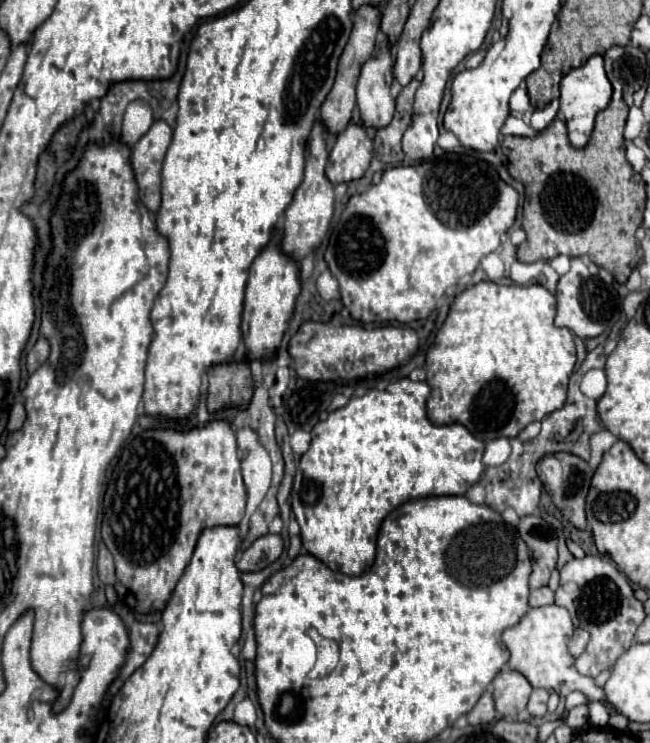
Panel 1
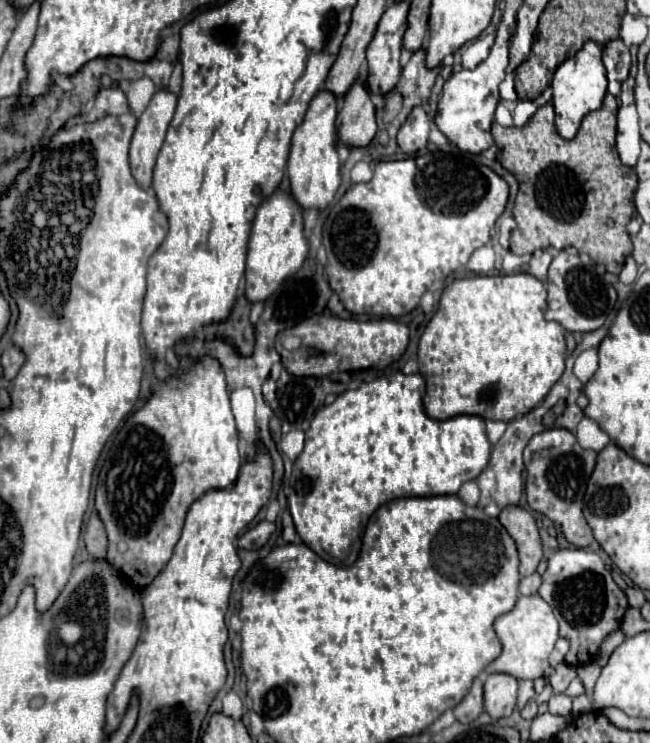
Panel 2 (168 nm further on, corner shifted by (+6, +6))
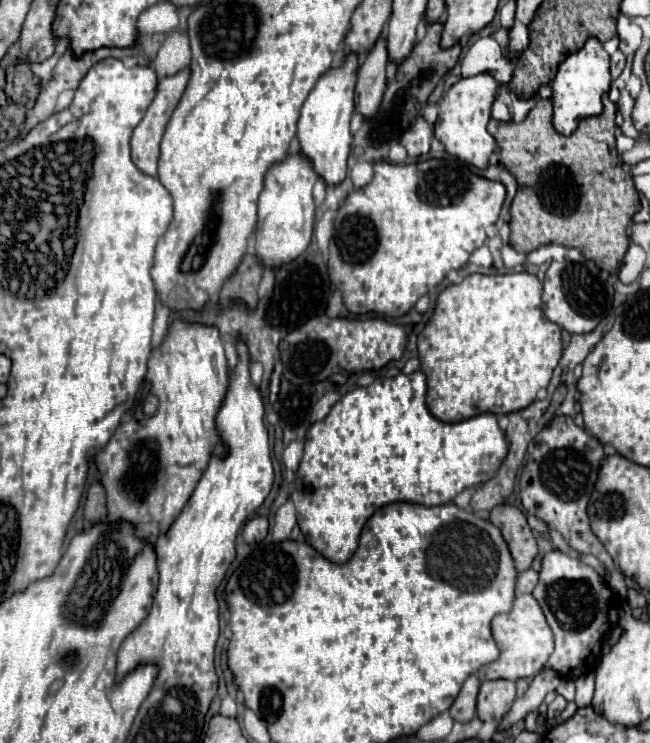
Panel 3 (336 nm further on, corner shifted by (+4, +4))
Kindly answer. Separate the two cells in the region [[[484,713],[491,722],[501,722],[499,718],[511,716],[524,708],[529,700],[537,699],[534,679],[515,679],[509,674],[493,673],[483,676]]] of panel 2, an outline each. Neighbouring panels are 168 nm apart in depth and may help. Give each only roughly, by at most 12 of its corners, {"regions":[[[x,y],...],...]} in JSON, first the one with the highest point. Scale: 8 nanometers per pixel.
{"regions":[[[483,676],[484,713],[491,722],[517,712],[518,679]],[[518,679],[517,711],[537,699],[534,679]]]}

